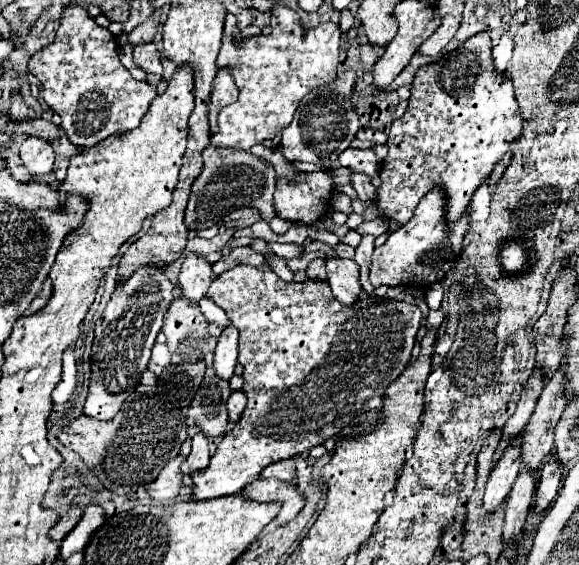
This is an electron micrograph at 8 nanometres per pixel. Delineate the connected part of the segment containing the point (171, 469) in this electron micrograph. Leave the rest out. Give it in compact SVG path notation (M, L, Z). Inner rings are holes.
M176 456L176 460L170 460L170 464L166 464L158 478L150 484L148 494L154 500L172 500L178 496L180 486L182 486L182 472L180 472L180 464L182 464L184 456Z

